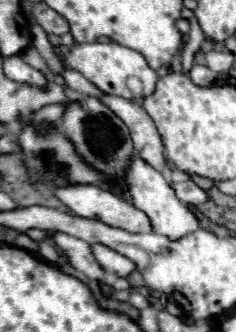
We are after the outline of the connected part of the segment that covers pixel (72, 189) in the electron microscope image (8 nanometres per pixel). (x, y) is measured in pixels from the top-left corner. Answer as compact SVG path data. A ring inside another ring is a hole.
M64 185L64 187L54 187L54 195L78 217L86 217L86 219L100 219L102 223L116 227L116 229L124 229L130 233L148 233L152 231L148 217L136 209L130 201L120 199L118 195L114 195L108 189L102 189L98 185Z

